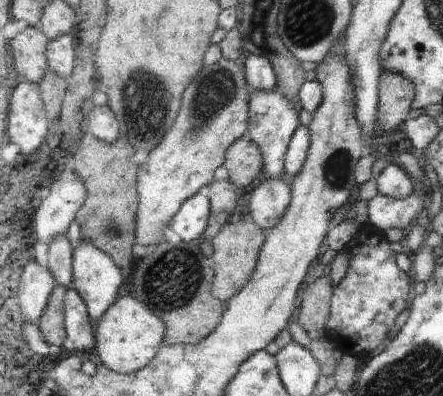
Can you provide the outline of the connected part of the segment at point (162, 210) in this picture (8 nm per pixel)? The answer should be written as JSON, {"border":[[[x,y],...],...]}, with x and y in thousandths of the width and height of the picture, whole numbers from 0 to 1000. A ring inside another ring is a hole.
{"border":[[[499,146],[490,159],[456,169],[440,199],[413,235],[409,275],[377,326],[368,356],[334,389],[332,407],[312,419],[307,475],[314,513],[307,538],[307,614],[318,619],[354,619],[370,611],[370,581],[381,573],[391,545],[449,477],[472,467],[481,455],[481,434],[508,407],[510,381],[537,351],[558,341],[560,331],[560,240],[573,225],[555,207],[546,154]]]}

